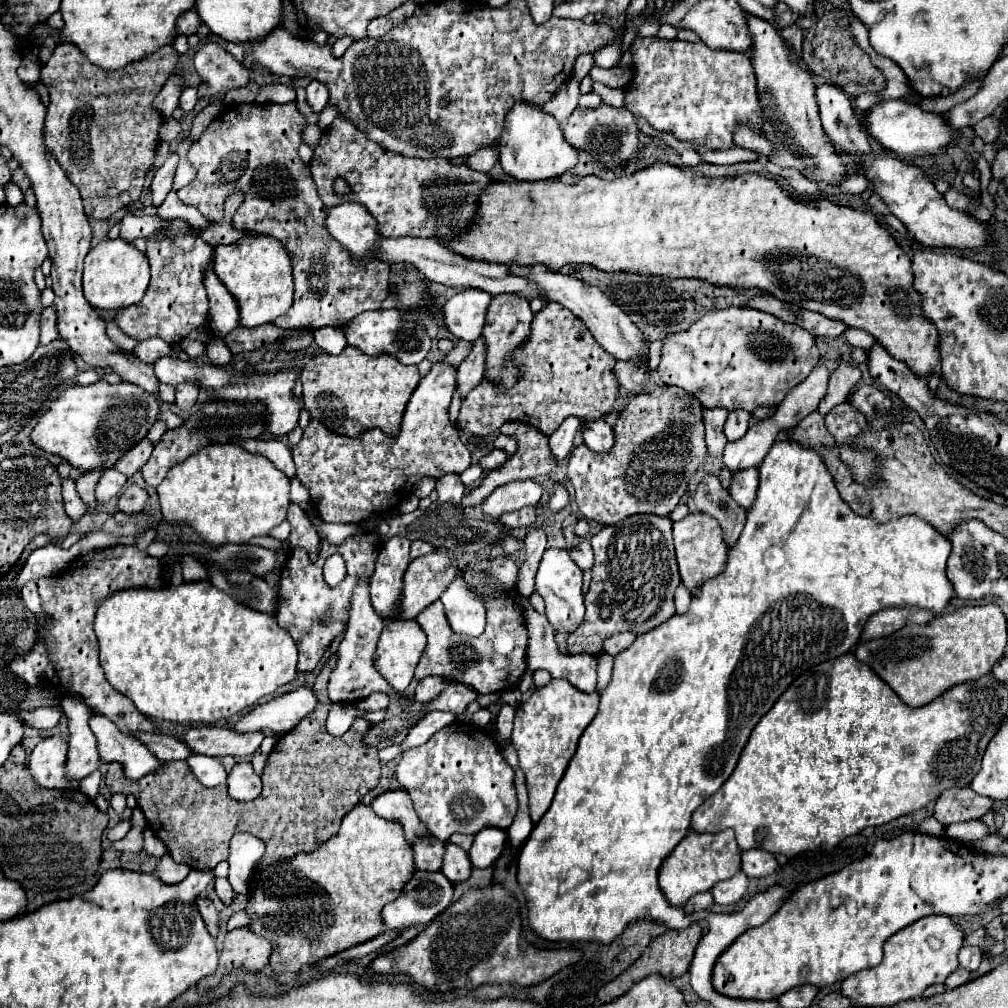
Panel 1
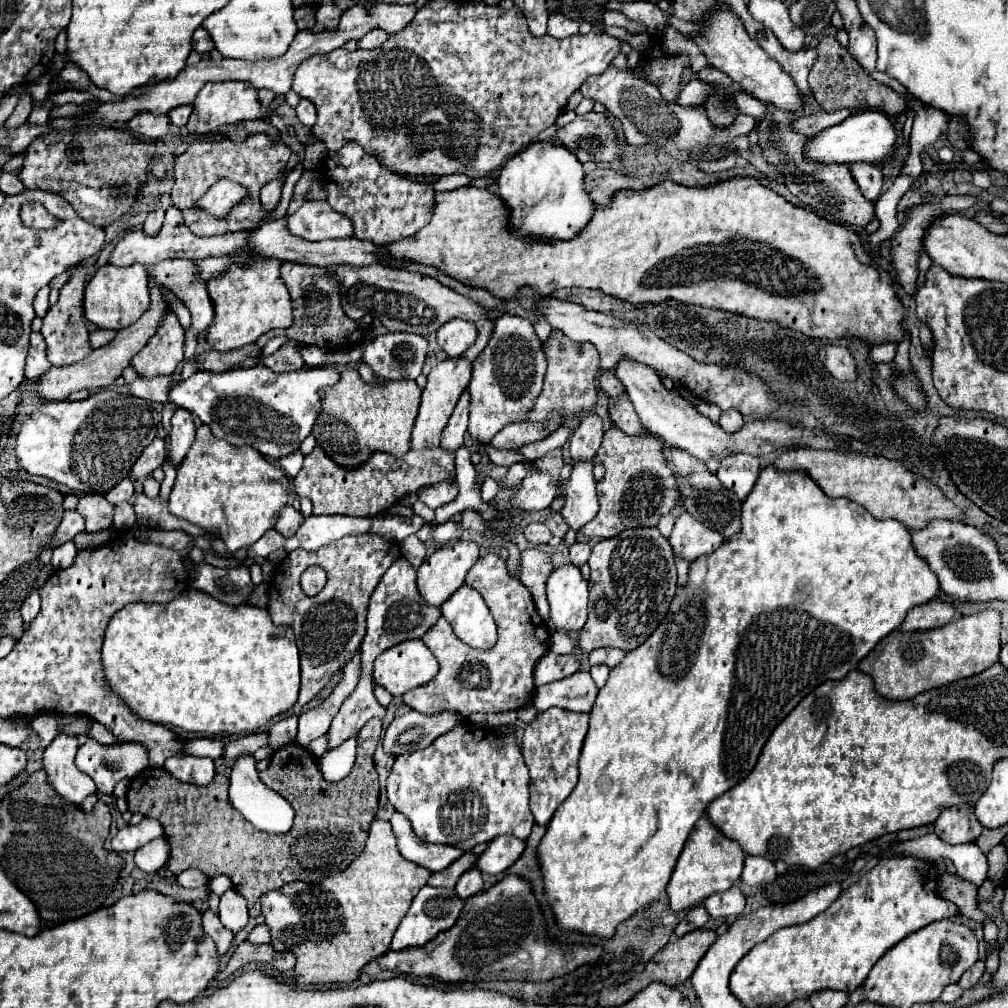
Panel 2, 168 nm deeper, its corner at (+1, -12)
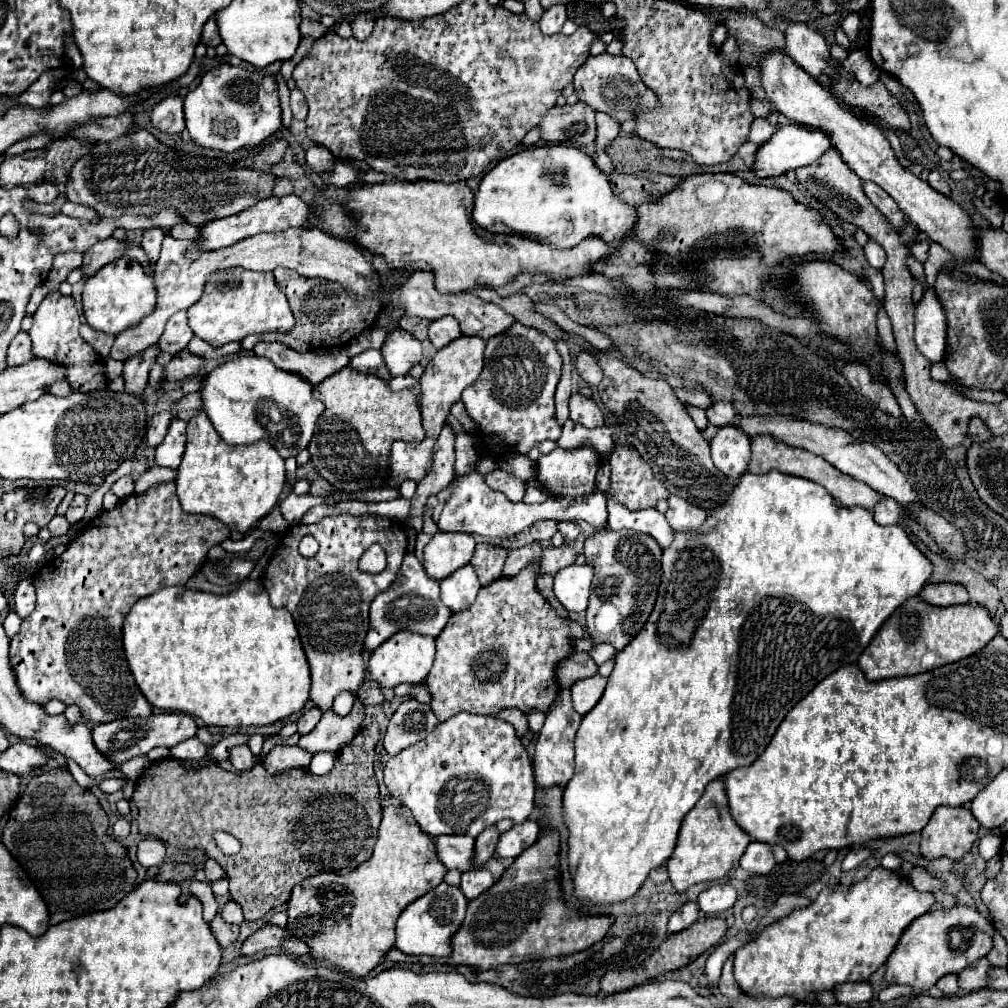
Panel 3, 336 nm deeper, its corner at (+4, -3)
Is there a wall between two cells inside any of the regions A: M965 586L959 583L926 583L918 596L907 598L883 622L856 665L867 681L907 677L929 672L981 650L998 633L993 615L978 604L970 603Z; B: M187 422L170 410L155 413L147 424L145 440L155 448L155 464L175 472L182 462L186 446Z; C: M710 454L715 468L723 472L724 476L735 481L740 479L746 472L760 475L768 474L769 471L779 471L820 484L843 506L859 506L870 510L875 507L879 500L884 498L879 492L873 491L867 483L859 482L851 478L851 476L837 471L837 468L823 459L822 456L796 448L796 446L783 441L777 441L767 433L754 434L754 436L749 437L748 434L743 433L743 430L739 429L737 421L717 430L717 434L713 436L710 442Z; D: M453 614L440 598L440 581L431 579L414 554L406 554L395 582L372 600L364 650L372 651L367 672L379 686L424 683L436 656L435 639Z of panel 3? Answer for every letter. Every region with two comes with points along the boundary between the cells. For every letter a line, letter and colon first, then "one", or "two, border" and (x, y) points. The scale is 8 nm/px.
A: two, border (918, 595), (933, 605), (943, 606), (969, 603)
B: two, border (175, 416), (168, 425), (164, 438), (154, 447)
C: two, border (750, 437), (749, 458), (746, 465), (747, 471)
D: two, border (433, 638), (430, 635), (403, 628), (393, 633), (372, 651)

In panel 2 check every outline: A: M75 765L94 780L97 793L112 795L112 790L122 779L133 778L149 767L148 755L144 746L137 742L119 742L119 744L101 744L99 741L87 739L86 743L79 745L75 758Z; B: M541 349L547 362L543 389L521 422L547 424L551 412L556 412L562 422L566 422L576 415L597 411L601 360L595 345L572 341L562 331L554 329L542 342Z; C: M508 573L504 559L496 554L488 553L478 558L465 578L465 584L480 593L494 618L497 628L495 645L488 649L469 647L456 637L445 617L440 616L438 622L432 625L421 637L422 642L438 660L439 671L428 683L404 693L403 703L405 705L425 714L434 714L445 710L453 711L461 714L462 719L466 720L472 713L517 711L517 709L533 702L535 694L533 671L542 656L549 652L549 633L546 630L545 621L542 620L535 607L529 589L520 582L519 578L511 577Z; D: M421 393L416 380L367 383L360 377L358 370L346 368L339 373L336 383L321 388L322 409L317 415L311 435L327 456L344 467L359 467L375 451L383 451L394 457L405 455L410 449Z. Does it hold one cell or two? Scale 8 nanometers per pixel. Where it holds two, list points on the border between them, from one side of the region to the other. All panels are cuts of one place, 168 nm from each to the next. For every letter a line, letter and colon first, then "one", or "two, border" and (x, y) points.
A: one
B: one
C: one
D: one

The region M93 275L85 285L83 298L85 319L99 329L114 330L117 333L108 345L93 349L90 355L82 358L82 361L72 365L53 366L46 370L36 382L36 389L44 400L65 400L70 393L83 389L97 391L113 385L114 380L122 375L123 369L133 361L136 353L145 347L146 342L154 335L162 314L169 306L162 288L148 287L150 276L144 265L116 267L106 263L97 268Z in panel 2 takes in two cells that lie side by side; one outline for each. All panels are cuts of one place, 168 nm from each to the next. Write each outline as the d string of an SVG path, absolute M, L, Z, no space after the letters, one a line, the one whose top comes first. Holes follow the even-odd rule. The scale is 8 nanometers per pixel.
M106 263L97 268L93 275L92 279L85 285L83 311L85 319L94 323L99 329L118 332L120 329L125 329L125 327L136 323L149 309L151 289L148 287L148 280L150 276L148 276L147 268L144 265L135 264L129 267L116 267L116 265Z
M152 288L150 299L149 309L144 312L142 317L140 317L136 323L129 325L129 327L120 329L108 345L93 349L90 355L82 358L82 361L78 363L65 366L53 366L46 370L46 373L43 373L36 382L36 389L41 398L48 401L60 401L67 399L70 393L83 389L97 391L113 385L114 380L122 375L123 369L128 367L133 361L136 353L138 353L142 347L145 347L146 342L149 342L150 337L154 335L162 319L162 314L166 312L169 306L169 301L164 297L162 288Z

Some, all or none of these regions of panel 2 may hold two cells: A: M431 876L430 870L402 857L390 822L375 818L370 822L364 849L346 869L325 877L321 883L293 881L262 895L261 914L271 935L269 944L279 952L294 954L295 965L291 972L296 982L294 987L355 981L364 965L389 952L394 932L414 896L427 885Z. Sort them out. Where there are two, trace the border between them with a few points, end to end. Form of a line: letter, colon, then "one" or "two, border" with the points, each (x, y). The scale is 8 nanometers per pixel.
A: one

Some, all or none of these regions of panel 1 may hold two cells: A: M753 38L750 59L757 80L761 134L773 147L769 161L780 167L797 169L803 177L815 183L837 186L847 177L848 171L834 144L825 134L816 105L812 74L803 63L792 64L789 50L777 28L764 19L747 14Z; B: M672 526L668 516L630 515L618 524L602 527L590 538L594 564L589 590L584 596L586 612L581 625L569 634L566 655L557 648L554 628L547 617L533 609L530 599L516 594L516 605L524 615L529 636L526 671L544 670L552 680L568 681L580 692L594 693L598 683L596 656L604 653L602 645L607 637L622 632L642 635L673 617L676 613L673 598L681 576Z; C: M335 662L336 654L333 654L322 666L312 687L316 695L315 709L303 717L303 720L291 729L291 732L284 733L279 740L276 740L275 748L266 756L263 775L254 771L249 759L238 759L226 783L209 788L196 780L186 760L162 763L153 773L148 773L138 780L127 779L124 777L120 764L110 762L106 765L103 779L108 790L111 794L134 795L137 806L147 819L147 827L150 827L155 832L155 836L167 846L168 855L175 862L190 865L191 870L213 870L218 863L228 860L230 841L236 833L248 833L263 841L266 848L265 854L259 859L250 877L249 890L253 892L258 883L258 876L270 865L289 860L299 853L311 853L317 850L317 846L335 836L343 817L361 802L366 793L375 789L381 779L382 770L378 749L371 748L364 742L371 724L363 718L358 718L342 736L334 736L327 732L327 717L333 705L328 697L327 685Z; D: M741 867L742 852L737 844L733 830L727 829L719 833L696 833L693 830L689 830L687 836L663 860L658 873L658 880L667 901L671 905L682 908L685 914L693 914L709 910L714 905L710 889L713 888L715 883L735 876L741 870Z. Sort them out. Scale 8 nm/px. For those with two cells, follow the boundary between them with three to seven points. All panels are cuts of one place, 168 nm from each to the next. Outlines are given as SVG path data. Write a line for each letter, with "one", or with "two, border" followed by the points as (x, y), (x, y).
A: one
B: two, border (568, 654), (585, 652), (595, 656)
C: two, border (263, 775), (260, 794), (249, 801), (237, 801), (231, 797), (227, 793), (226, 783)
D: two, border (709, 891), (697, 892), (681, 907)

